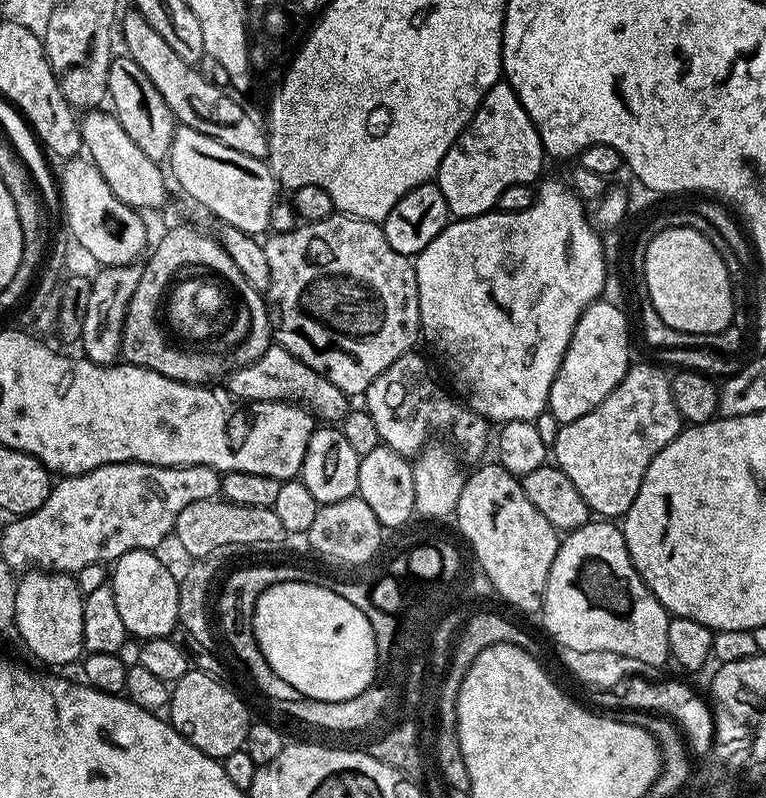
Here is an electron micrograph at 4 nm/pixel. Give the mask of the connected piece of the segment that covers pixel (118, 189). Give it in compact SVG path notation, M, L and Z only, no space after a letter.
M88 110L80 120L80 139L89 160L106 178L106 186L114 190L114 194L123 202L137 210L144 208L160 208L168 196L168 188L164 185L164 176L160 173L161 165L157 161L146 158L126 130L116 121L115 115L104 110Z

